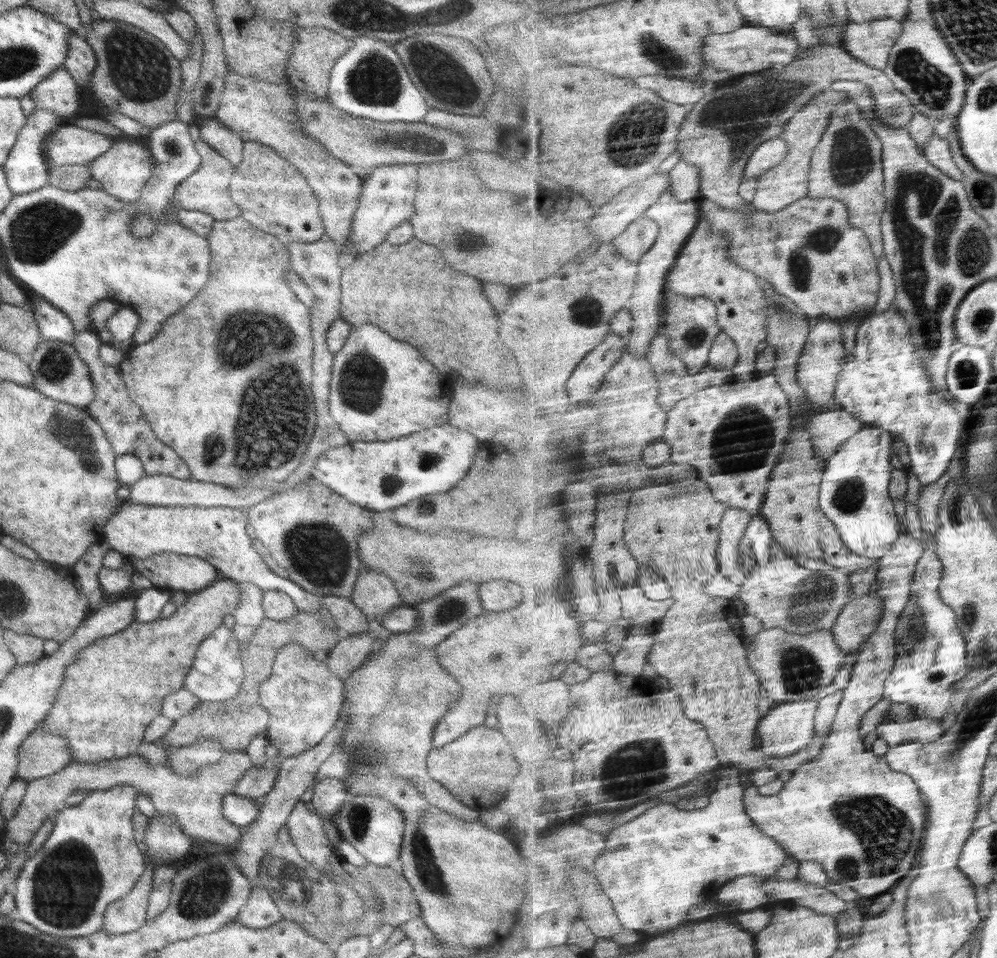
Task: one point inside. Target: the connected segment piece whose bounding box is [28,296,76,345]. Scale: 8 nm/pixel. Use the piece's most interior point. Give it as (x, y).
(54, 325)

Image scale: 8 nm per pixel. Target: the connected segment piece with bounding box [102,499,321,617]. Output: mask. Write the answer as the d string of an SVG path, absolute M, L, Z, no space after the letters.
M123 501L121 507L107 520L103 528L102 542L110 545L110 549L122 554L123 558L138 557L138 559L148 559L148 557L158 553L173 553L185 556L194 556L206 560L217 571L221 577L228 576L234 583L252 583L262 592L267 590L280 590L288 594L295 603L298 610L304 611L314 617L320 613L320 602L318 599L302 587L294 584L292 580L281 578L271 572L263 562L260 554L256 552L252 545L251 530L248 526L246 516L240 510L228 508L226 506L199 507L199 506L144 506L133 502Z

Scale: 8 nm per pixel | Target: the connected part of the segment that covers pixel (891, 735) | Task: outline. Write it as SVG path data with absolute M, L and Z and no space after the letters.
M918 718L910 721L895 721L886 719L878 728L879 738L887 741L887 744L898 746L908 742L932 742L940 740L947 731L942 728L940 719Z

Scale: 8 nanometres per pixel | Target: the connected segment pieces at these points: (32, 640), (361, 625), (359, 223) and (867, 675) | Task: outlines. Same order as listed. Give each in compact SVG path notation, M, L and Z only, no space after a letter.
M6 628L3 630L3 639L18 665L28 664L47 656L43 649L45 639L38 636L18 634Z
M323 596L324 607L332 615L343 635L368 633L368 624L364 614L350 602L350 599L339 596Z
M398 164L384 165L366 169L354 166L353 171L361 178L363 184L359 206L352 223L352 234L349 244L360 255L376 245L386 241L387 234L402 221L410 221L415 213L414 201L418 194L417 165Z
M901 527L900 538L894 548L884 558L878 559L880 572L877 587L878 594L884 601L884 617L878 630L860 650L825 749L813 761L795 770L784 790L777 795L764 796L759 786L752 786L745 791L745 805L749 815L762 831L783 842L791 857L821 863L829 882L849 886L866 898L888 892L914 868L928 824L929 804L914 777L894 770L886 755L878 756L868 750L861 736L862 719L886 698L886 684L899 657L898 622L910 604L914 576L926 552L922 543L909 535L907 527Z

